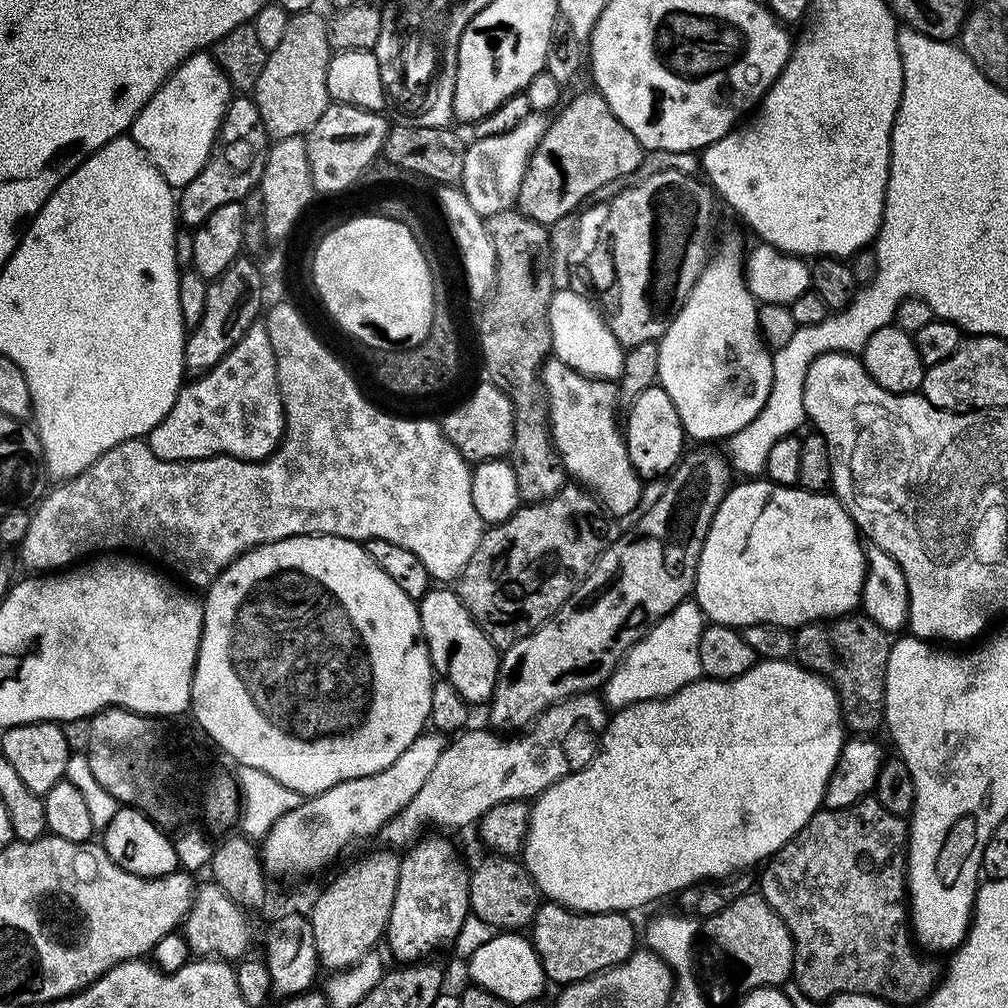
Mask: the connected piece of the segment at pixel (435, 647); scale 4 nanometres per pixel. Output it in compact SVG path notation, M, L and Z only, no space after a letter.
M433 586L418 602L420 609L420 630L424 644L428 647L428 657L435 675L446 679L464 701L470 706L487 705L494 694L496 679L500 673L501 653L491 638L468 613L460 597L448 586Z

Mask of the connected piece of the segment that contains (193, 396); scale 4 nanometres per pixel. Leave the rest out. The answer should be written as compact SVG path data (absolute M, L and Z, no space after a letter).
M263 323L253 324L238 346L234 346L218 366L188 383L181 387L166 418L162 418L162 422L158 422L146 437L146 443L158 459L205 460L208 456L223 454L239 460L264 460L276 451L280 437L284 435L284 404L280 400L280 387L276 385L274 350Z

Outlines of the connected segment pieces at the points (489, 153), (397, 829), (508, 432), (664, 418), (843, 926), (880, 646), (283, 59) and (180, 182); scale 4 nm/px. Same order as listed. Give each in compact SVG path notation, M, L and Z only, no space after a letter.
M531 112L518 126L514 126L514 130L496 134L494 138L473 139L467 145L466 163L462 166L459 187L464 189L466 198L470 198L470 206L474 206L480 216L487 218L516 204L526 166L538 142L546 134L549 123L547 115Z
M581 692L579 696L571 696L569 700L563 700L561 704L551 704L531 727L521 731L515 738L501 738L487 727L484 727L485 729L469 727L445 743L442 758L438 758L430 778L426 778L426 783L422 785L422 790L414 794L414 802L410 802L410 806L401 810L380 831L379 839L384 839L388 843L385 845L400 850L405 846L415 844L421 836L425 835L427 828L424 827L427 824L437 824L440 827L437 829L440 830L464 828L467 824L475 825L480 816L486 814L486 810L490 810L490 806L498 806L503 800L531 801L550 786L554 786L554 782L591 764L598 751L600 733L603 732L609 719L609 709L599 695Z
M483 382L457 408L452 408L442 419L444 436L462 458L478 465L484 460L499 460L512 451L514 442L514 410L510 398L498 386Z
M653 386L638 394L635 400L631 401L629 408L632 409L628 412L628 424L626 420L626 427L623 429L623 433L634 470L642 478L667 477L672 469L680 463L686 451L686 445L684 445L686 433L682 422L678 418L678 410L674 410L674 402L670 402L670 394L666 394L664 388Z
M865 798L849 808L815 812L810 822L759 869L758 891L790 930L794 941L792 974L806 998L823 1002L838 994L862 994L876 996L889 1006L916 1006L928 999L938 983L938 972L936 976L935 962L923 960L914 943L906 903L907 858L905 817L890 814L874 798Z
M849 614L830 620L817 620L814 624L804 624L801 628L795 629L794 635L795 663L810 669L818 676L823 676L832 685L836 697L840 700L840 714L845 729L852 734L876 734L879 728L881 731L886 702L886 666L892 649L889 633L883 632L869 616Z
M313 10L289 15L286 35L282 37L282 42L278 42L276 49L268 53L266 66L262 66L262 74L258 74L254 99L258 114L262 114L262 126L269 141L304 136L328 109L328 22L318 13Z
M207 51L195 52L172 71L168 81L136 115L130 129L131 138L173 190L186 187L206 166L233 92L216 59Z

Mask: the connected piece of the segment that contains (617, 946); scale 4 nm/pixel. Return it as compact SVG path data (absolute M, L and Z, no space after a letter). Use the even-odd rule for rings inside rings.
M541 903L536 917L530 925L530 939L538 958L542 962L542 970L549 981L556 986L573 984L604 972L608 968L618 966L622 961L631 958L637 951L636 928L632 925L631 915L622 912L573 912L561 904Z

